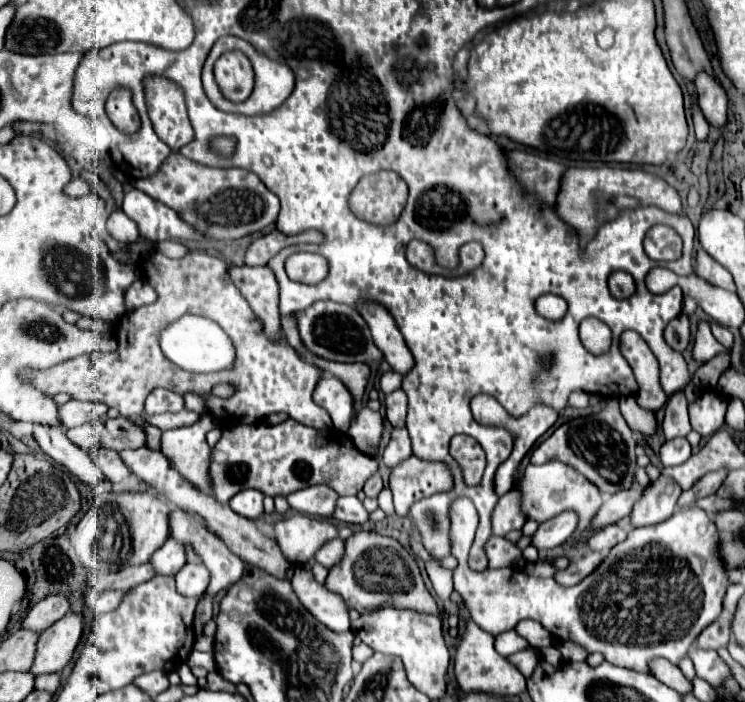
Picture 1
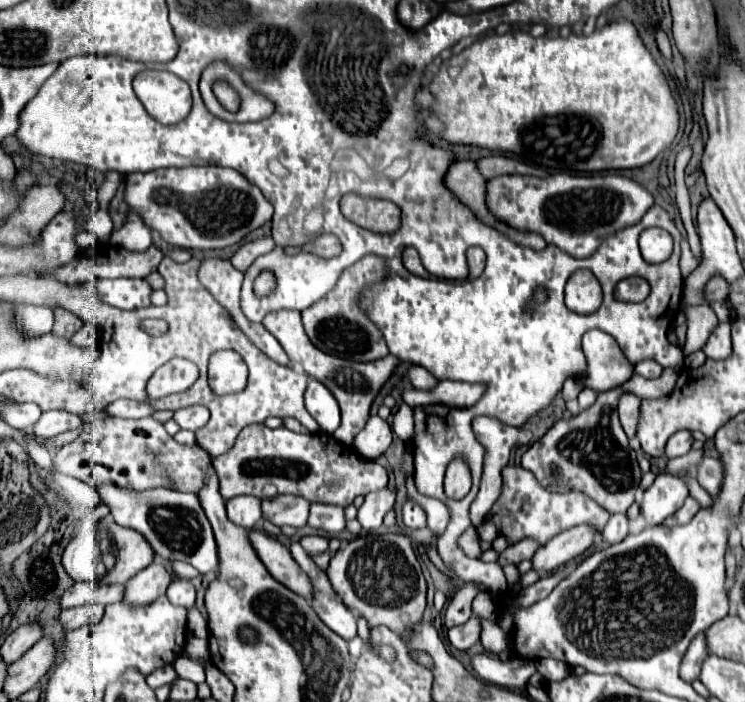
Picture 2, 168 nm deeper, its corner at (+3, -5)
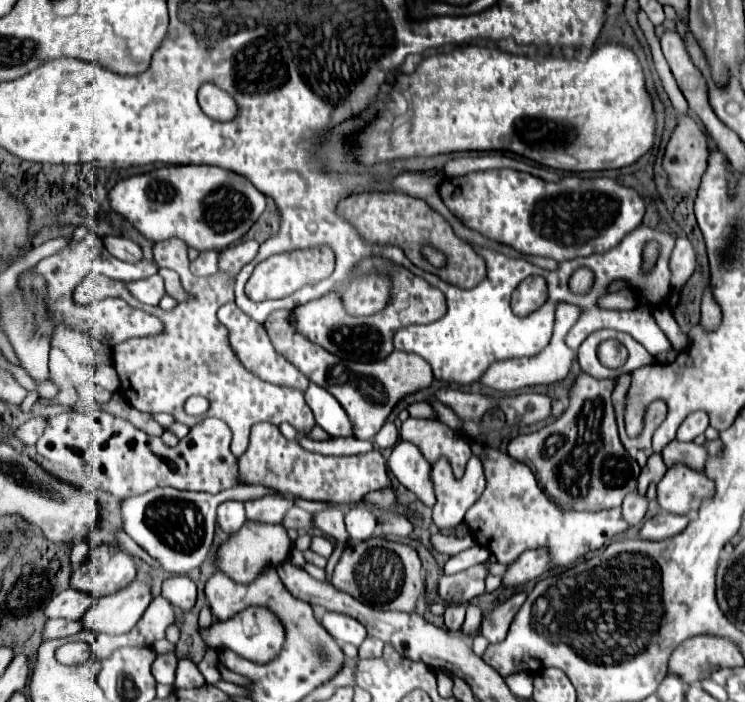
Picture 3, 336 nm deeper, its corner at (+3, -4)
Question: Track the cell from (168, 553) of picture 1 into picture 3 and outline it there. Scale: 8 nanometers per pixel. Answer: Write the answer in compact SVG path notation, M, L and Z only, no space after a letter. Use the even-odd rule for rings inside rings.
M134 580L126 588L94 602L94 606L90 606L90 610L82 618L84 628L108 634L122 634L134 628L134 624L148 608L150 600L152 586L148 582Z

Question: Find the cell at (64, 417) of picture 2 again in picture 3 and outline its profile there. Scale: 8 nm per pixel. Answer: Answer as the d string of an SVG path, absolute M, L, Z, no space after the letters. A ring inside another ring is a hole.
M36 416L36 418L30 418L28 422L24 422L18 432L16 432L16 438L20 438L24 444L36 444L38 438L44 434L48 426L48 418L46 416Z

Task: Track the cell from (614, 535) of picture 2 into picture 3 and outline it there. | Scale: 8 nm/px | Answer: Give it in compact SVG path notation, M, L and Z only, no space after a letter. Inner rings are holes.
M638 492L628 494L626 502L622 504L622 518L626 520L628 526L638 526L646 514L646 508L648 508L648 502L644 496L640 496Z

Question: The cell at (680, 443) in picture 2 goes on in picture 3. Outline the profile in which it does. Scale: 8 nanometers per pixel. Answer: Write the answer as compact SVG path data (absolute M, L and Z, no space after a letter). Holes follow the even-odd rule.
M698 412L698 414L690 414L690 416L680 424L676 438L678 438L678 442L690 442L690 440L694 440L696 436L704 434L706 428L708 428L708 418L706 418L706 414L700 414L700 412Z

